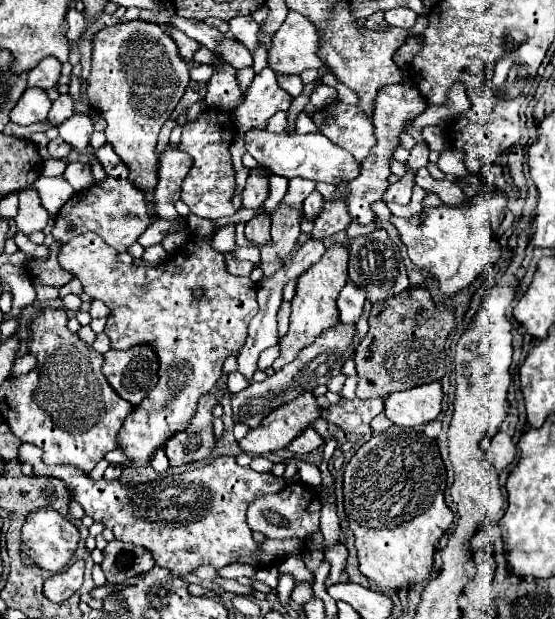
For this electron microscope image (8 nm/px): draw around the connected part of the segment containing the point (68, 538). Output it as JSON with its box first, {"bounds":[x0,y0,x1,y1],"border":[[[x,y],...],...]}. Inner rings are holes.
{"bounds":[23,508,80,573],"border":[[[41,508],[35,516],[29,516],[23,526],[23,554],[25,564],[37,564],[49,572],[59,573],[70,562],[80,542],[80,533],[76,526],[65,520],[61,514],[55,514],[51,508]]]}

